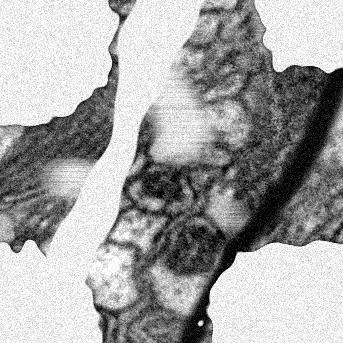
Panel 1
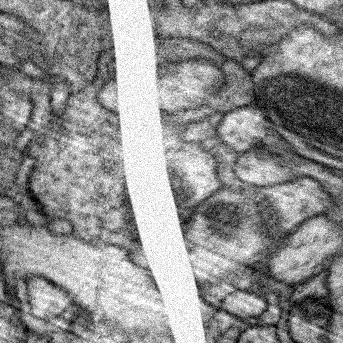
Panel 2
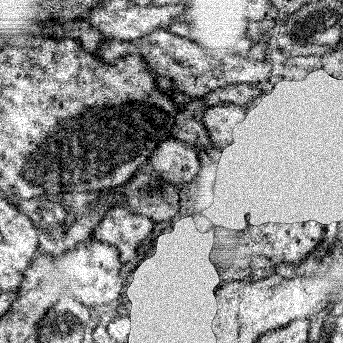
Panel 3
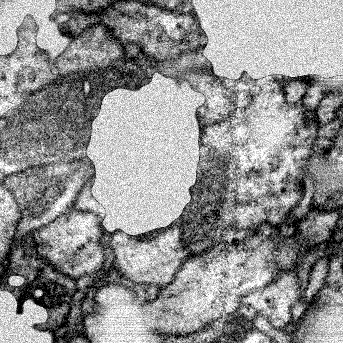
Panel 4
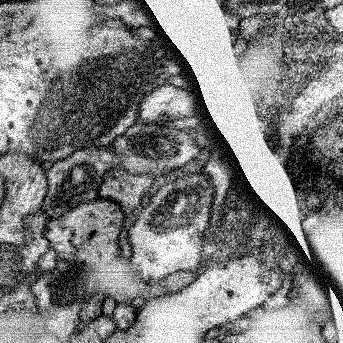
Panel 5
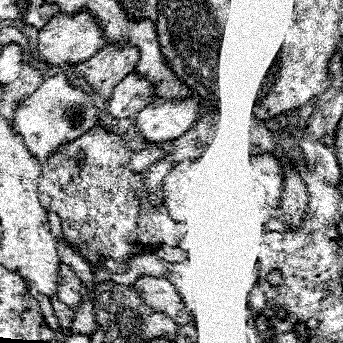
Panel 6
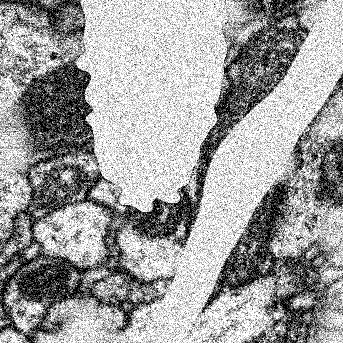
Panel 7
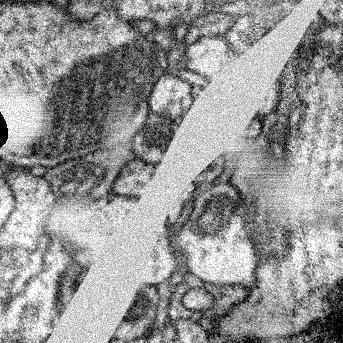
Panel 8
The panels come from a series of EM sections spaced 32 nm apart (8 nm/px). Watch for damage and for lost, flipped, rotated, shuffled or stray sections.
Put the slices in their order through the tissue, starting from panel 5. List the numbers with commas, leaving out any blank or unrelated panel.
5, 7, 1, 8, 4, 3, 2, 6

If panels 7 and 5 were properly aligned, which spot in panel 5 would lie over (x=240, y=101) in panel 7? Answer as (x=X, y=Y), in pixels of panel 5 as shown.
(x=260, y=106)

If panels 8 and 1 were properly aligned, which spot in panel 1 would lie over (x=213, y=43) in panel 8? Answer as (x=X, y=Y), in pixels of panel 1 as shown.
(x=232, y=102)

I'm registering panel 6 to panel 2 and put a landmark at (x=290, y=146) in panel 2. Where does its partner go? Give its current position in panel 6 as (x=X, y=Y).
(x=167, y=68)

